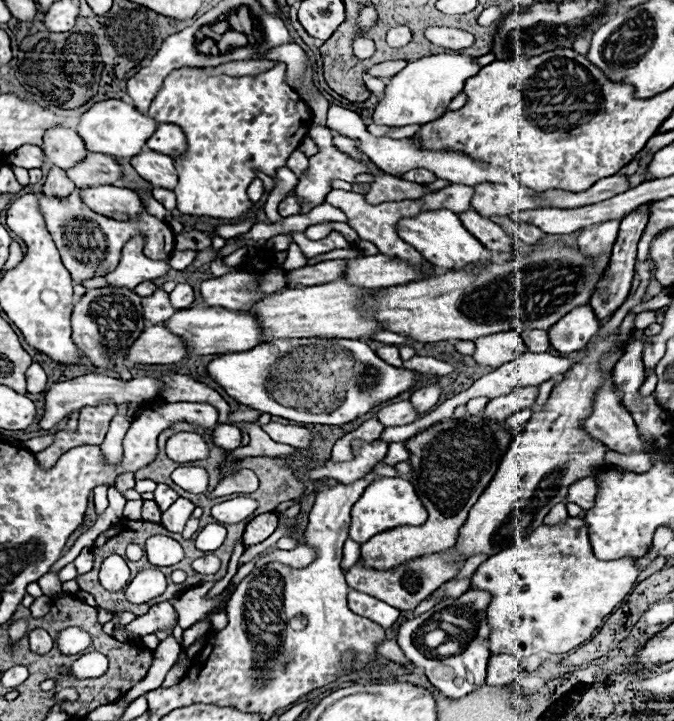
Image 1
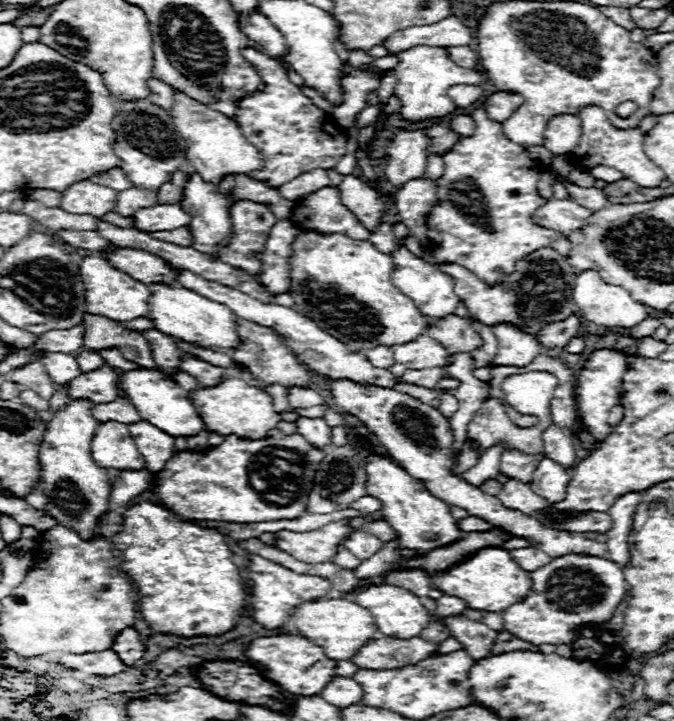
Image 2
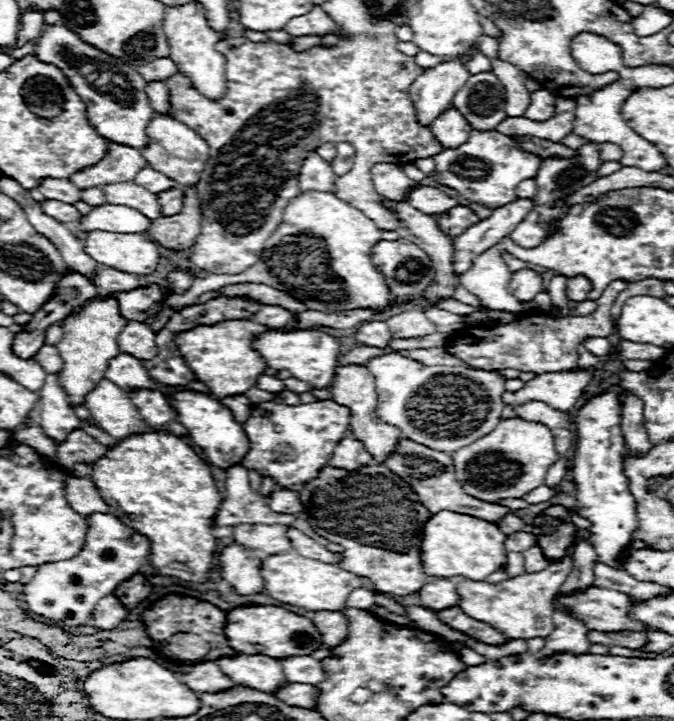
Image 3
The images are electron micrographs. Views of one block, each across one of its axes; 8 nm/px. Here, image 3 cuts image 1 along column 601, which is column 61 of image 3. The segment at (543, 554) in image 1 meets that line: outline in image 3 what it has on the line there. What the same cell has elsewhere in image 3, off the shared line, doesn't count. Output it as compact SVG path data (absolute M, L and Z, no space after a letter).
M90 514L88 516L88 532L86 544L78 556L60 562L40 564L32 582L22 586L22 600L28 604L28 610L42 616L44 620L52 620L64 628L80 628L88 626L94 604L114 592L126 576L134 576L140 570L142 562L150 552L150 542L124 526L112 514Z

